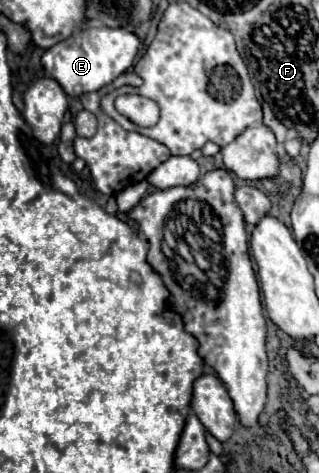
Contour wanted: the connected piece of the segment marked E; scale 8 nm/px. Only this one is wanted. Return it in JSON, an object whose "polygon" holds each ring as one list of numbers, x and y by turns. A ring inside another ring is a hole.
{"polygon":[[88,27,60,41,58,45,50,47,42,55,42,65,46,73,54,77,70,97,80,97,82,93,98,91,110,85,116,77,120,77,126,69,130,69,138,55,138,47,140,47,140,37,126,27,122,29]]}

